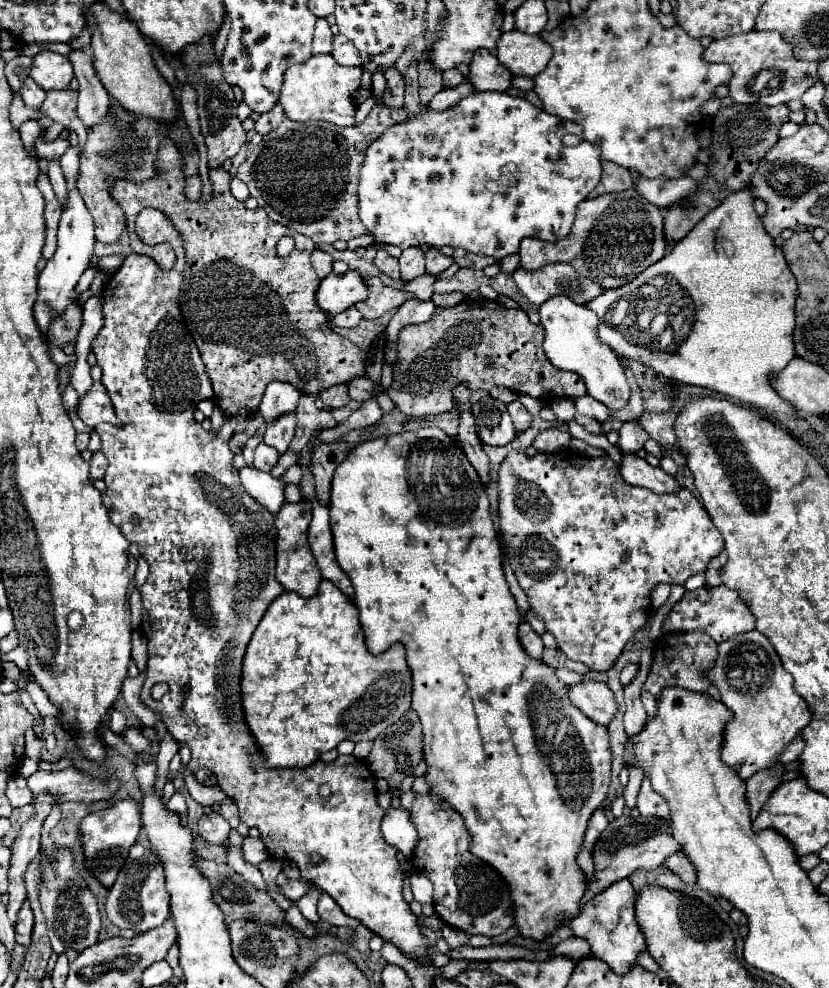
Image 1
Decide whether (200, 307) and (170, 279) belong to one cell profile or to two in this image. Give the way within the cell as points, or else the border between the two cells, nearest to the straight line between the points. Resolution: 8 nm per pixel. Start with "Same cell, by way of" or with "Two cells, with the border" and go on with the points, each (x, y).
Two cells, with the border (179, 300), (180, 308), (184, 313), (184, 318), (204, 363), (206, 374), (208, 374), (213, 386)

